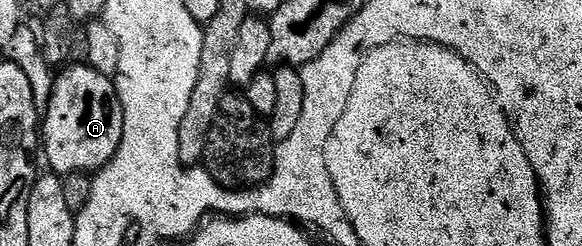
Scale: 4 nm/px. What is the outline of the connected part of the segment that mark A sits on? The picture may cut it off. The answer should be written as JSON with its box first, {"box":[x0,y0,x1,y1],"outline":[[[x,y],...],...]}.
{"box":[42,63,124,175],"outline":[[[87,63],[74,64],[69,64],[53,83],[48,112],[42,117],[42,153],[48,156],[47,168],[57,175],[92,175],[109,165],[118,151],[124,112],[113,78],[99,74]]]}

